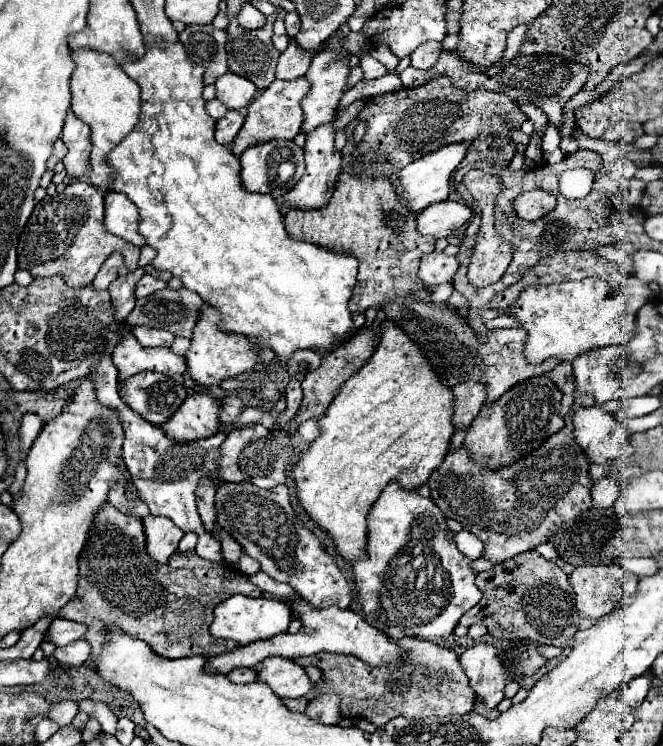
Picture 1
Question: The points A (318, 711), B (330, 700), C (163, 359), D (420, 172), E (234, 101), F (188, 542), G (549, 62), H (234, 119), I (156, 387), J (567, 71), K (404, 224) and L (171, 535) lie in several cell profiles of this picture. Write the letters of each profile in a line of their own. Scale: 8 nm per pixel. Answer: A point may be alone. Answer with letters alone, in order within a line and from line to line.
A B
C
D
E
F
G J
H
I
K
L

